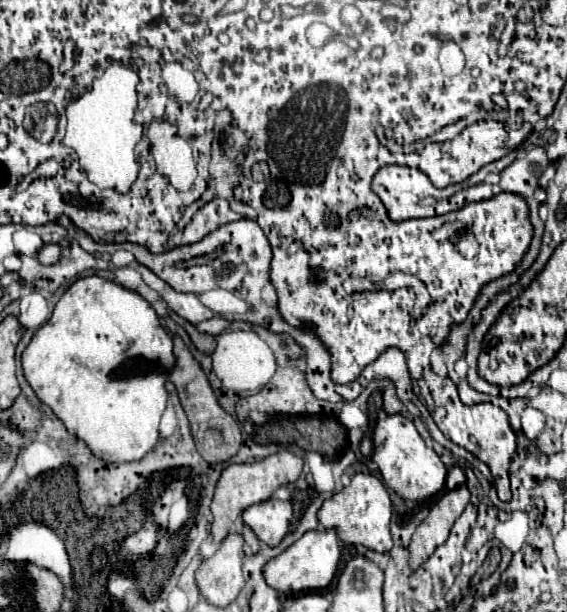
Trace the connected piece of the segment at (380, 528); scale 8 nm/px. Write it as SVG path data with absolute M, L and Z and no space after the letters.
M357 473L351 479L351 485L329 497L317 513L319 523L325 529L335 529L337 537L351 545L363 545L367 549L385 553L393 547L391 533L389 533L389 519L391 519L391 499L383 483L375 475Z

